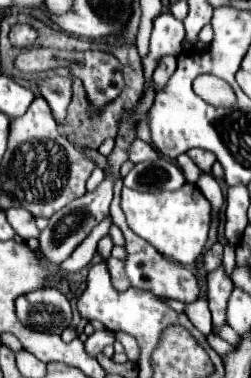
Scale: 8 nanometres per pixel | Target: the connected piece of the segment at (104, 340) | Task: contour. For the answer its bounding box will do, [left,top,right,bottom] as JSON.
[84,330,114,358]

